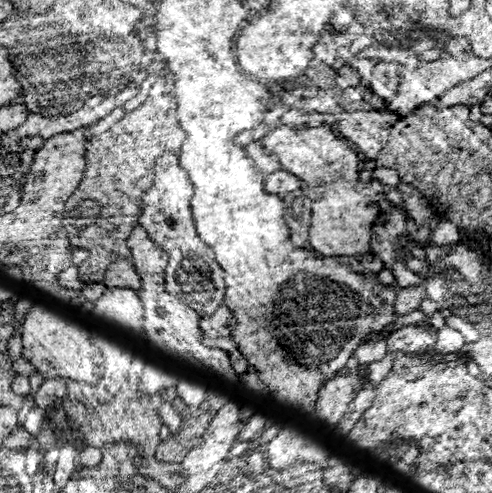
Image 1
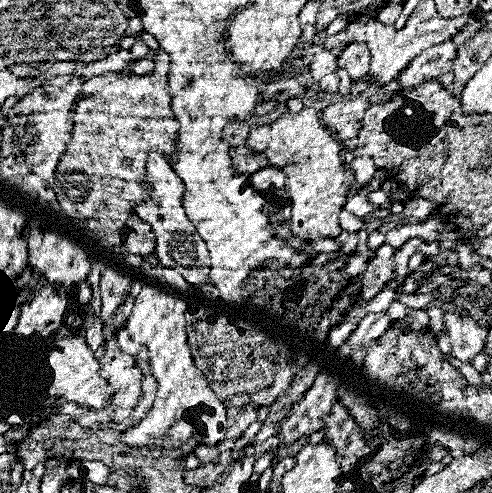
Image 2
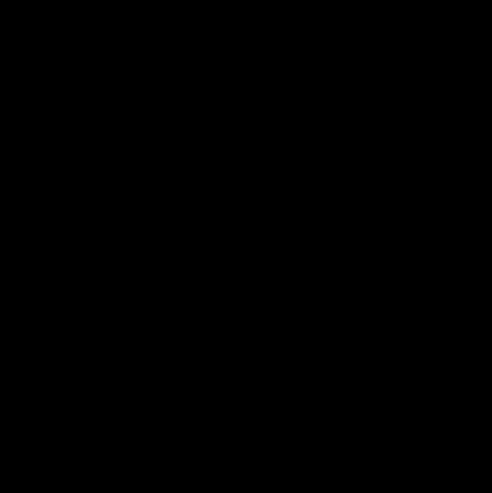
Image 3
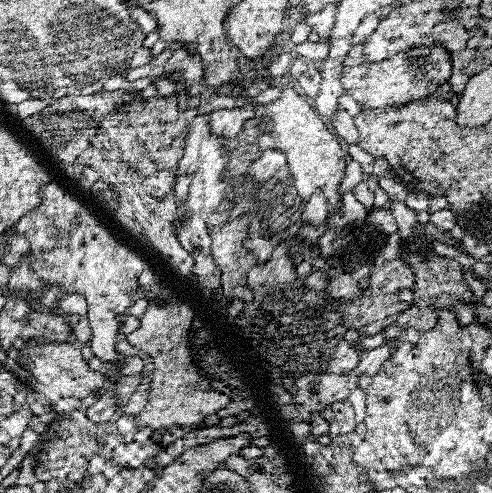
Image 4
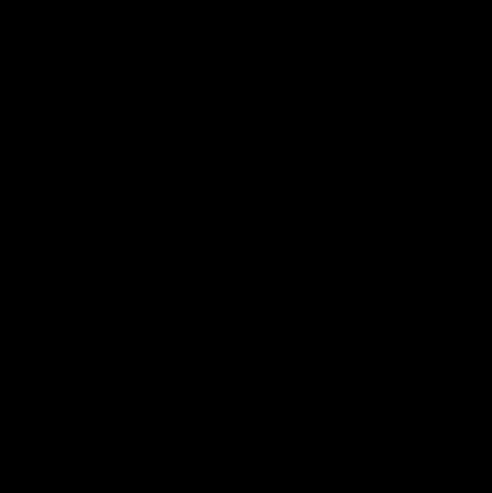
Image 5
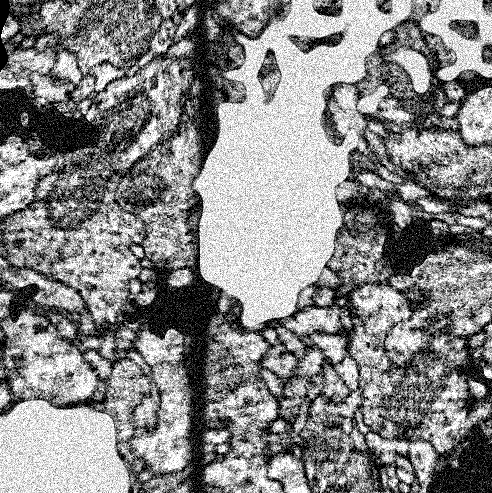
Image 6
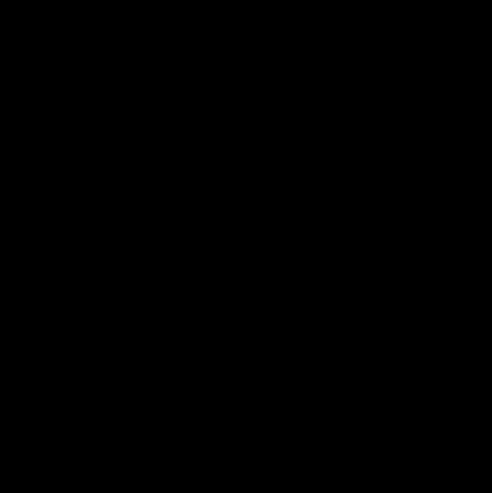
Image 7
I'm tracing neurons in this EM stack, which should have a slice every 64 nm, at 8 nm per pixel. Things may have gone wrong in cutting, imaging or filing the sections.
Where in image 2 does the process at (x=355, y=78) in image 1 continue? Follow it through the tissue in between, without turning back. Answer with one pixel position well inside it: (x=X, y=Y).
(x=322, y=65)

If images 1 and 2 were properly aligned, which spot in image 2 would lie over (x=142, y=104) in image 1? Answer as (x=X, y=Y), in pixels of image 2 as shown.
(x=128, y=78)

